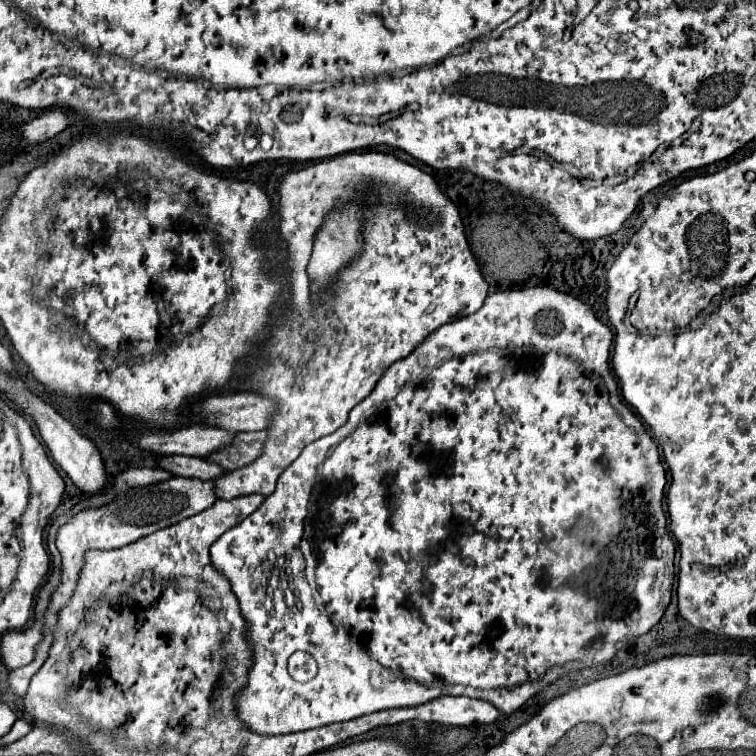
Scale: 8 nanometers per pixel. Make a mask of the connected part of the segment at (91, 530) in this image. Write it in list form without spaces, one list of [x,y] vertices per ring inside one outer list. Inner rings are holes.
[[[172,477],[166,481],[160,481],[156,485],[146,485],[146,487],[134,487],[128,491],[122,491],[116,499],[112,499],[108,505],[96,507],[96,509],[82,509],[80,513],[76,513],[68,523],[64,523],[58,529],[58,537],[56,537],[56,547],[62,553],[62,581],[56,587],[56,591],[52,591],[50,597],[50,605],[44,613],[44,627],[42,627],[42,641],[36,647],[36,655],[32,659],[32,663],[28,663],[26,667],[20,669],[12,669],[8,673],[8,683],[14,695],[22,697],[28,691],[28,683],[32,679],[32,675],[42,667],[42,663],[48,657],[48,649],[52,645],[52,629],[56,625],[56,615],[60,611],[60,607],[64,607],[74,591],[76,579],[78,579],[78,571],[84,563],[84,553],[88,549],[116,549],[116,547],[124,547],[132,541],[138,541],[140,537],[146,537],[158,529],[170,527],[186,517],[192,517],[196,513],[202,513],[204,509],[208,509],[214,503],[216,495],[214,495],[214,483],[212,481],[200,481],[200,479],[186,479],[186,477]]]

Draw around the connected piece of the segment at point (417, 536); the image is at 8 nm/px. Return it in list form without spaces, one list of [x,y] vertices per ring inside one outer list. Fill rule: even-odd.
[[[528,287],[488,295],[480,311],[436,329],[408,359],[396,361],[378,381],[378,387],[350,411],[352,423],[348,423],[348,427],[310,443],[278,477],[276,491],[268,495],[252,515],[214,541],[210,547],[212,565],[228,577],[232,591],[240,601],[242,615],[248,621],[248,641],[254,645],[254,665],[248,675],[248,685],[236,699],[238,717],[254,733],[280,735],[306,731],[382,709],[422,705],[440,695],[464,695],[468,691],[474,691],[474,695],[468,697],[490,701],[502,713],[512,713],[544,687],[540,677],[550,667],[574,661],[575,668],[581,670],[607,663],[632,639],[648,633],[662,619],[671,602],[676,553],[676,543],[666,531],[666,517],[662,511],[667,487],[666,469],[660,460],[659,448],[646,433],[646,427],[622,403],[617,380],[610,368],[612,339],[612,331],[596,319],[588,305],[552,287]],[[322,463],[326,463],[326,477],[334,477],[336,481],[336,499],[332,499],[332,507],[328,507],[324,539],[316,545],[314,540],[304,537],[304,531],[310,513],[308,505]],[[268,551],[276,551],[278,557],[284,555],[288,559],[294,551],[300,551],[304,559],[304,569],[292,571],[298,603],[288,607],[282,619],[278,619],[274,611],[266,611],[264,599],[256,589],[256,569],[264,563]],[[632,587],[636,587],[636,607],[632,607]],[[496,679],[508,679],[508,683],[520,679],[524,685],[516,683],[512,689],[494,689],[492,683],[496,683]]]

